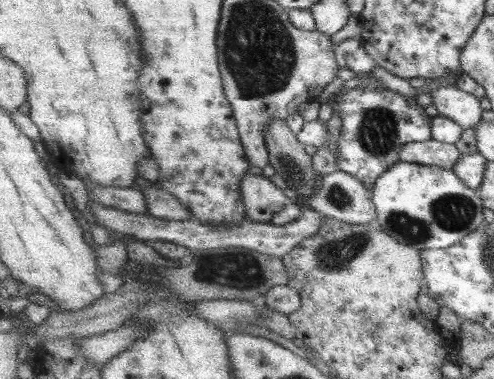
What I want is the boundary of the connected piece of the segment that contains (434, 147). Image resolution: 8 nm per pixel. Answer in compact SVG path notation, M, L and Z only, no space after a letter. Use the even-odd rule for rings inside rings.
M432 139L404 146L401 152L401 160L426 166L441 166L453 169L462 155L461 150L455 144Z

